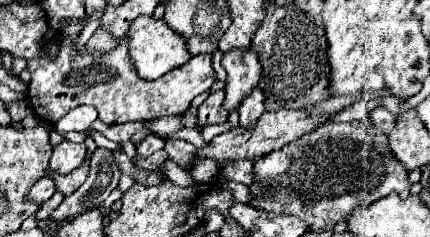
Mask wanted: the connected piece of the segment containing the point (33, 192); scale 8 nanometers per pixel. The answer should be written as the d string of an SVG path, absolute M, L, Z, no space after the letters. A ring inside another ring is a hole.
M46 175L46 177L42 177L40 181L36 181L36 183L32 185L32 189L30 189L30 193L28 193L28 199L34 199L36 203L44 203L44 201L48 201L54 193L56 193L56 185L54 185L52 177Z

